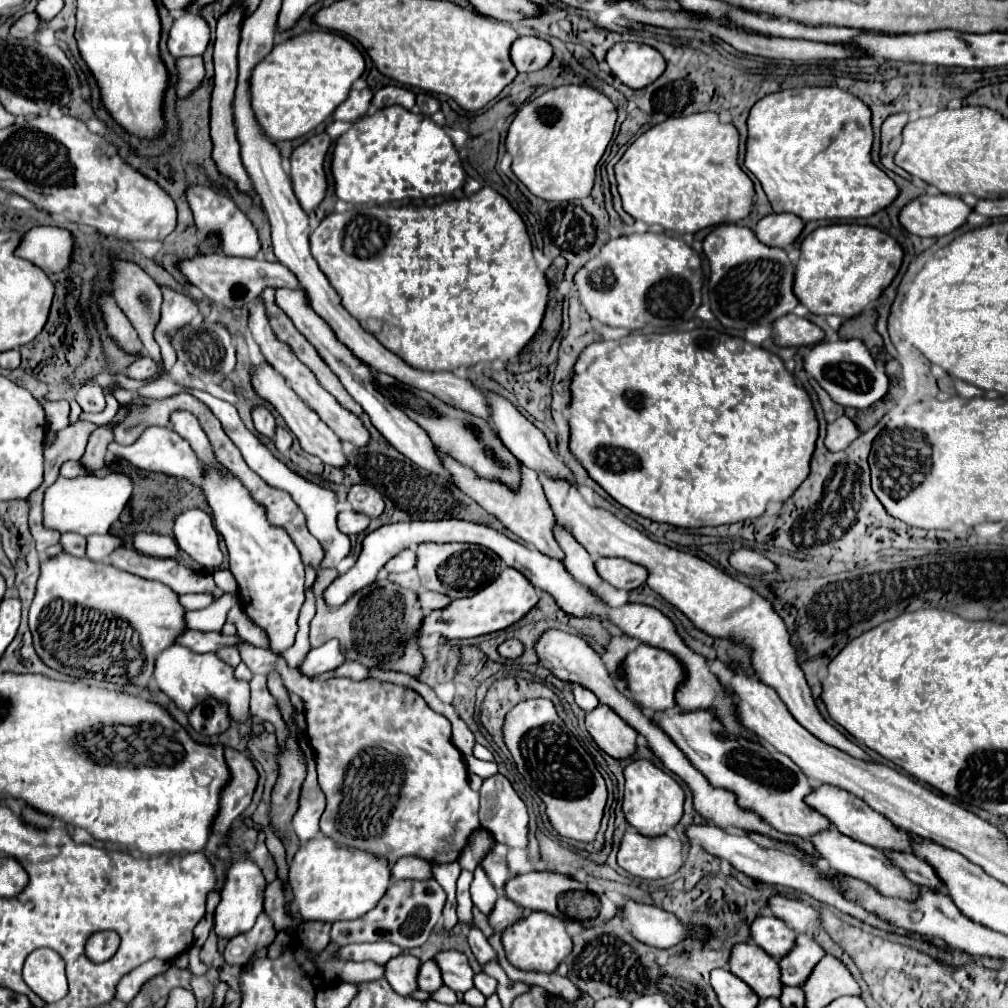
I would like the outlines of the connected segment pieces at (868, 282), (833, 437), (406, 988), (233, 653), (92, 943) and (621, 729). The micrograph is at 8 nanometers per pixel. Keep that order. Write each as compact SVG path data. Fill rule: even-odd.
M830 224L810 232L800 244L794 292L812 314L858 316L894 280L902 264L900 244L872 226Z
M840 416L832 424L828 424L824 444L830 452L840 452L840 450L848 448L848 444L852 444L858 436L860 436L860 432L854 426L854 422L848 416Z
M400 954L396 958L392 958L390 962L386 962L386 980L390 982L390 986L402 994L402 996L410 996L416 990L416 972L420 972L420 960L412 954Z
M220 648L218 652L216 652L216 656L220 656L226 664L230 664L232 668L236 668L238 664L240 664L240 654L238 654L238 650L236 648Z
M102 931L93 934L86 943L86 955L94 963L109 960L117 951L120 937L114 931Z
M600 704L586 716L586 730L608 756L616 760L630 758L636 750L636 730L630 728L616 712Z

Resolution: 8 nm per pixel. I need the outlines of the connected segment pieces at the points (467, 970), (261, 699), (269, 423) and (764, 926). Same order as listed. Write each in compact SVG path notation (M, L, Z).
M446 950L436 954L434 958L442 970L442 978L448 988L456 988L458 992L468 992L470 988L474 988L474 972L462 952Z
M256 674L252 680L250 680L250 690L252 690L252 700L250 700L250 710L256 718L262 718L262 720L268 720L274 724L276 728L276 736L280 738L280 744L286 736L286 726L284 726L284 720L276 708L276 700L270 696L268 688L266 688L266 676L260 676Z
M254 406L252 408L252 420L254 420L254 426L260 434L272 438L274 436L274 428L276 428L276 420L270 412L270 408L266 406Z
M758 916L750 930L756 944L776 960L782 960L782 956L786 956L796 944L794 930L776 916Z

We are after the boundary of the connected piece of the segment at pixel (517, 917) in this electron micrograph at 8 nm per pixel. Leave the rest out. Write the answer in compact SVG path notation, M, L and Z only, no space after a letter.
M500 896L496 900L496 908L490 914L490 926L496 932L504 932L504 928L520 922L524 918L524 910L518 904L512 904L512 900L508 900L508 896Z

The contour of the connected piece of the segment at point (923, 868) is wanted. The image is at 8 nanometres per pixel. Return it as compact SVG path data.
M892 852L890 854L894 864L902 868L902 872L918 886L922 888L928 888L928 890L942 890L944 888L944 882L940 882L940 878L936 876L936 870L926 862L926 860L920 860L918 856L912 856L912 852L906 852L906 854L900 854L900 852Z

